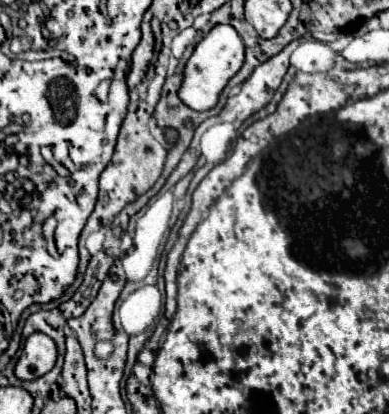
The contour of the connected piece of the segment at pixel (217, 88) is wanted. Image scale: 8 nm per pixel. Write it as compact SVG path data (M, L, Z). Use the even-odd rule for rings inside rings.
M215 25L195 47L193 55L189 57L185 71L183 71L183 83L179 89L179 97L181 101L195 109L195 111L207 111L211 107L217 105L219 93L223 91L223 87L227 85L227 81L241 69L245 59L245 47L243 41L239 37L239 33L235 31L235 27L231 25Z

